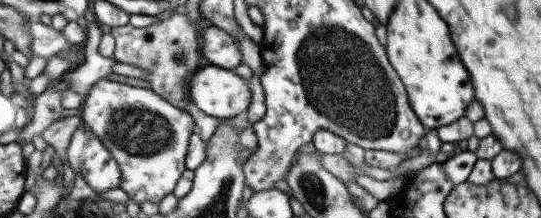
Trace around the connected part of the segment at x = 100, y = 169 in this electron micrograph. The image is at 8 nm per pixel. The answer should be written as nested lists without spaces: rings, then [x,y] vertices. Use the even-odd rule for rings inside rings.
[[[82,125],[71,134],[66,157],[73,173],[79,173],[95,193],[119,187],[121,171],[117,162],[97,135]]]

